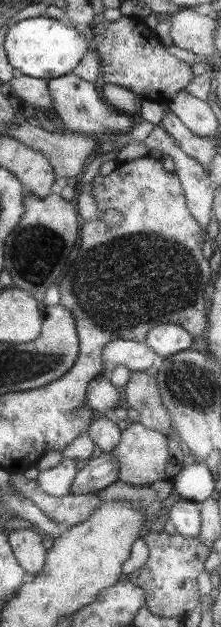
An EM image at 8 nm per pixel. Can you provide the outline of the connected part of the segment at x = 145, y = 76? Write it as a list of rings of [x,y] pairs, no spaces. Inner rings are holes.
[[[120,16],[115,22],[95,21],[94,47],[103,62],[103,79],[133,90],[143,99],[153,100],[156,95],[172,100],[181,89],[186,89],[195,78],[192,64],[168,53],[168,49],[154,29],[132,16]]]

